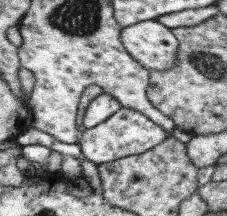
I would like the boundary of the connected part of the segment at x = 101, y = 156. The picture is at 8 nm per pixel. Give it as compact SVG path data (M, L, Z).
M120 107L110 118L79 134L78 145L82 155L92 163L106 163L128 155L138 155L167 138L166 131L138 111Z

